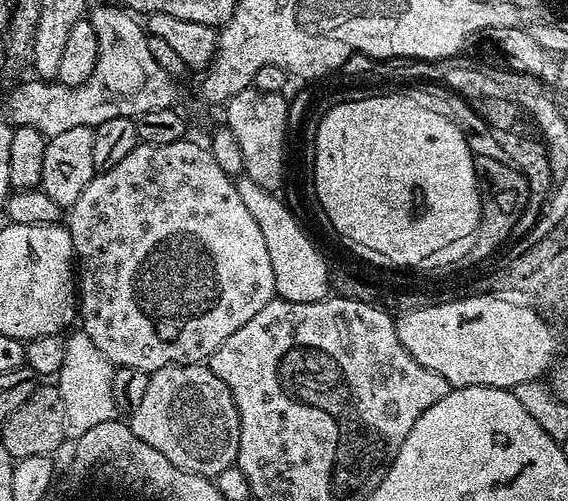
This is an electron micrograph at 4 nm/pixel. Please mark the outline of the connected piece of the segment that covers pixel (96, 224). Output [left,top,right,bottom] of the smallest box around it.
[65,139,276,375]

